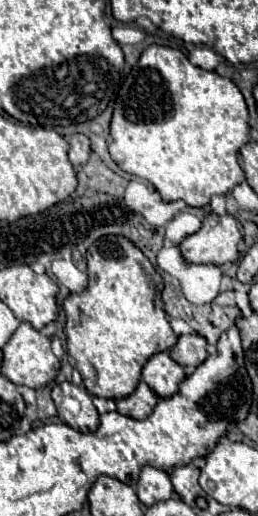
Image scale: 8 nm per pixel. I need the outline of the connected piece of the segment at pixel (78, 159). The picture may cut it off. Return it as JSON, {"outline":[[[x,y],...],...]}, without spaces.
{"outline":[[[72,135],[68,157],[74,167],[82,167],[90,157],[90,139],[86,135]]]}

